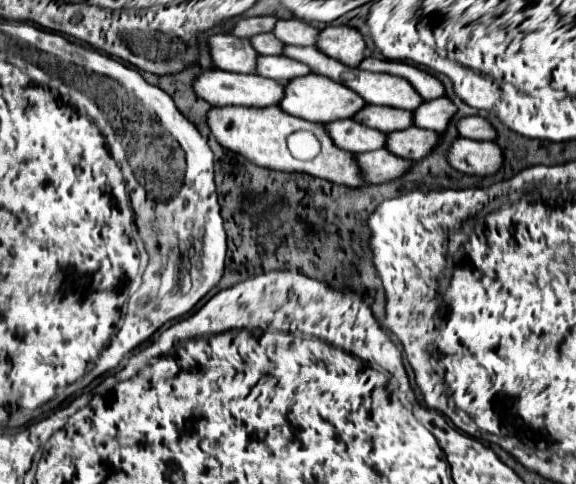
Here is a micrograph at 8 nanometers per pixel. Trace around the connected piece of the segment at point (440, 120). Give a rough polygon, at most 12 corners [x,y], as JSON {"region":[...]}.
{"region":[[446,96],[416,108],[414,124],[442,134],[458,112]]}

